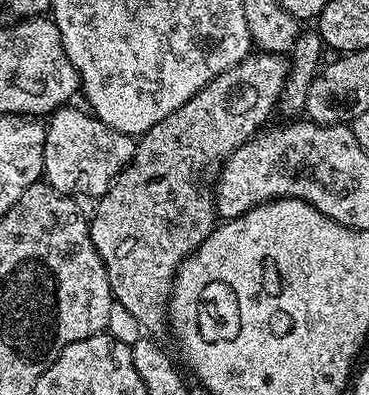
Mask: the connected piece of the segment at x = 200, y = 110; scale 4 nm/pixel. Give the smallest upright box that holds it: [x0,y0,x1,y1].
[90,53,288,331]

